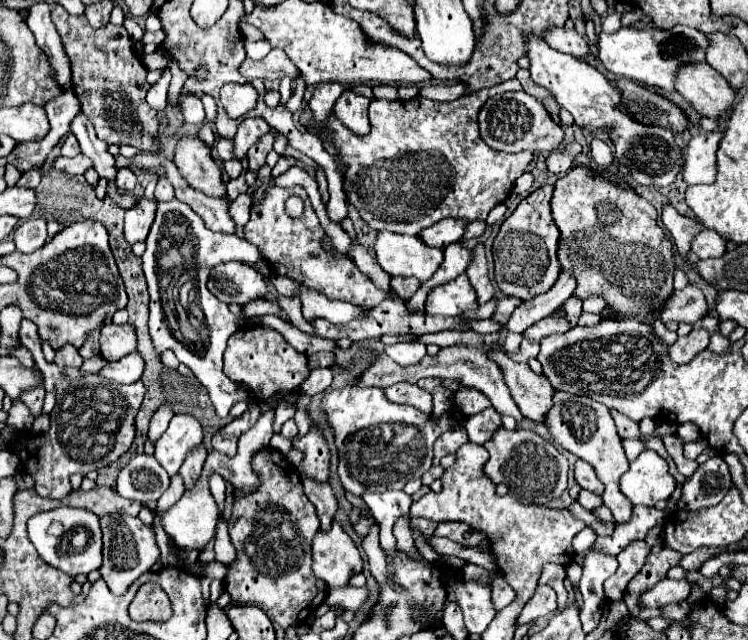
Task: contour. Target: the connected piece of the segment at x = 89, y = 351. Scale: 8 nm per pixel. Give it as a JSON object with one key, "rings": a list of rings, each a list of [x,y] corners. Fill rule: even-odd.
{"rings":[[[97,328],[97,330],[93,330],[93,332],[87,334],[85,344],[79,348],[79,354],[81,354],[83,358],[91,358],[93,354],[99,352],[99,336],[101,336],[101,328]]]}

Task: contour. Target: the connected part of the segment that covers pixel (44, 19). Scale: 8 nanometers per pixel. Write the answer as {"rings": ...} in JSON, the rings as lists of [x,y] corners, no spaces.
{"rings":[[[47,2],[33,4],[29,10],[29,16],[27,16],[27,26],[35,34],[37,44],[51,58],[51,66],[55,66],[55,78],[57,78],[59,86],[63,86],[63,90],[67,90],[71,86],[71,70],[69,70],[69,60],[63,52],[61,38],[51,20],[51,6]]]}

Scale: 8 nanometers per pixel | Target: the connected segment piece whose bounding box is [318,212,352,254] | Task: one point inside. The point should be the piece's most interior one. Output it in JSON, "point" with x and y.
{"point":[341,240]}

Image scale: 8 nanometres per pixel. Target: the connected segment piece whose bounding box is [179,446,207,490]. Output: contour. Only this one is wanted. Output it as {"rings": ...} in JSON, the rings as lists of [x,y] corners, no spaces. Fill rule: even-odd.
{"rings":[[[203,446],[195,448],[191,452],[191,456],[185,458],[183,466],[179,468],[179,476],[183,478],[183,484],[185,484],[185,490],[191,490],[195,486],[195,480],[201,476],[201,470],[203,470],[203,462],[207,458],[207,452]]]}

